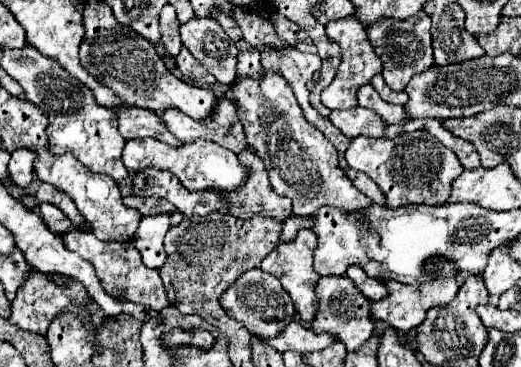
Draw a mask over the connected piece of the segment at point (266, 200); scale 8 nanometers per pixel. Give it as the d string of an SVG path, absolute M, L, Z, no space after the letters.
M250 147L240 153L240 161L250 169L250 173L248 181L238 191L228 193L228 201L232 203L232 215L240 219L250 219L254 215L270 215L280 223L292 217L292 201L274 193L264 163L252 153Z

